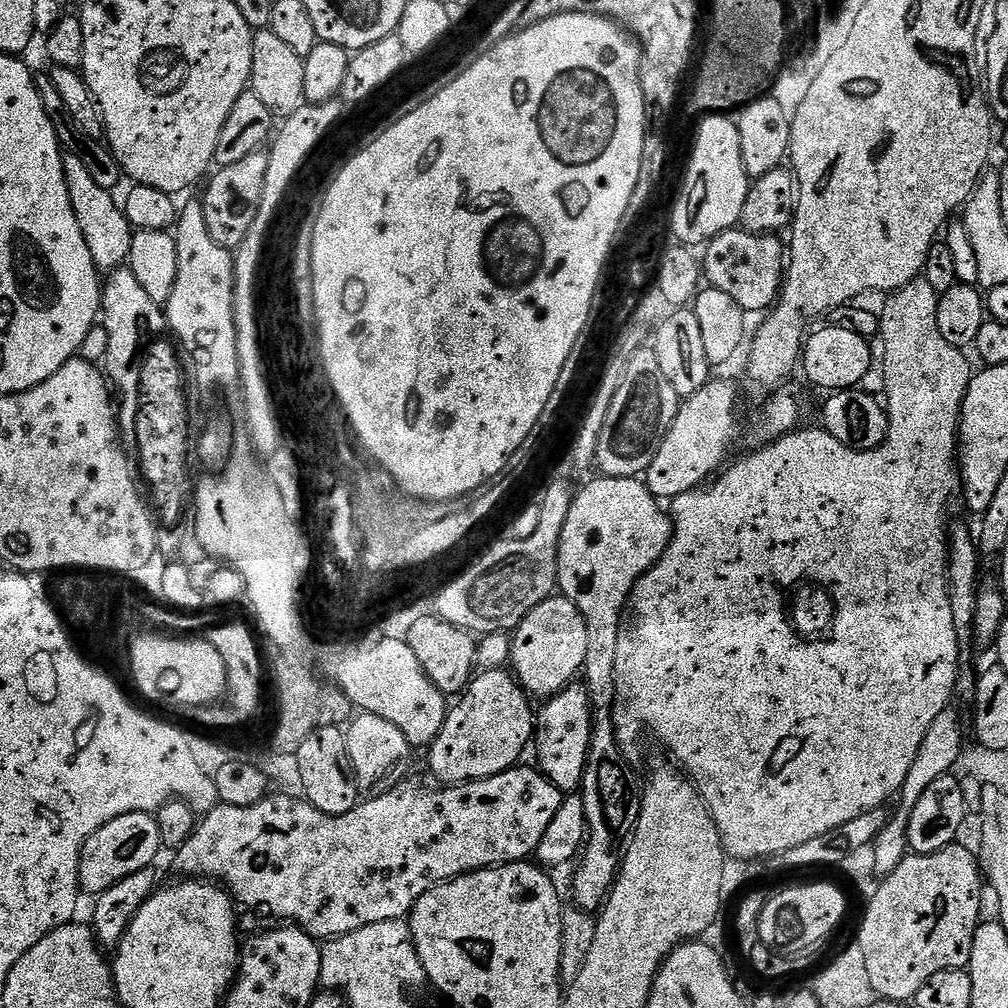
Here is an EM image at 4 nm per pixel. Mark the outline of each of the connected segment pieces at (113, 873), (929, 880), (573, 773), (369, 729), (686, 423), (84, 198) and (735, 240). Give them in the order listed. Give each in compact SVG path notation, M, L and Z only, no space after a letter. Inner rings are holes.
M135 812L122 814L122 818L114 818L114 822L106 822L102 830L90 834L86 838L84 849L80 855L80 886L85 893L99 894L110 890L122 878L130 878L143 868L153 867L156 855L162 852L158 822L151 812Z
M957 842L946 846L942 850L938 850L934 854L926 854L918 856L909 854L904 857L903 862L899 864L891 872L889 876L883 877L878 883L877 893L867 901L868 909L864 912L864 921L860 924L860 937L858 943L865 958L865 966L867 973L870 974L870 986L873 987L875 995L882 1000L899 1000L901 1002L915 1001L918 990L922 990L922 986L926 986L926 982L930 982L930 978L934 978L934 974L938 974L947 968L963 968L967 969L970 962L970 950L974 946L974 934L976 928L982 922L980 916L980 895L983 894L984 888L986 892L986 884L982 879L982 865L978 859L977 853L972 852L968 848L963 848L963 843Z
M574 682L556 696L549 697L543 704L544 708L536 716L534 728L534 752L538 756L537 765L548 780L562 794L575 793L584 780L584 770L588 759L589 739L592 737L592 711L589 696L581 683Z
M360 712L347 725L346 735L348 738L348 749L350 750L350 762L352 763L352 773L356 779L356 788L360 792L360 800L373 800L382 794L386 794L391 788L396 788L399 784L405 783L408 771L412 768L412 755L414 749L394 726L394 722L386 722L378 714Z
M709 379L708 384L702 386L702 390L698 390L681 403L680 413L674 418L672 428L666 434L654 462L648 467L646 483L652 495L657 498L671 498L699 489L705 482L711 481L729 463L728 455L735 450L739 436L740 416L736 413L735 386L727 384L724 380Z
M65 155L64 173L66 186L70 190L70 206L74 206L74 218L78 218L78 226L82 226L82 238L86 238L86 247L90 250L90 258L94 258L97 269L107 274L113 272L115 268L125 267L128 263L134 229L126 218L121 201L115 200L112 197L115 195L109 189L94 182L82 158Z
M733 227L709 241L702 252L702 276L711 287L723 290L746 314L764 314L775 305L786 271L786 244L776 234L757 234Z

